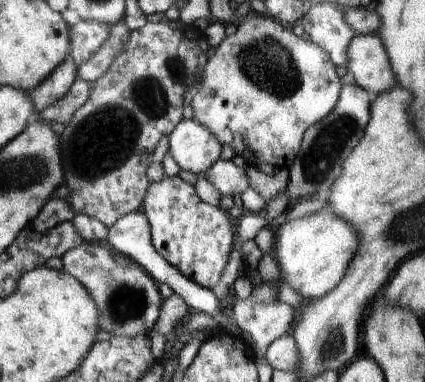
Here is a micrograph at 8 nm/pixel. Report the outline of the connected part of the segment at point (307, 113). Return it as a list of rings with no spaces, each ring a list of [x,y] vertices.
[[[252,9],[236,23],[236,32],[226,36],[219,46],[211,50],[201,80],[202,88],[189,102],[193,118],[210,130],[220,144],[232,146],[237,161],[245,166],[249,163],[268,164],[275,170],[289,170],[294,164],[304,132],[336,108],[342,88],[328,52],[310,39],[304,40],[286,30],[270,15],[262,16]]]

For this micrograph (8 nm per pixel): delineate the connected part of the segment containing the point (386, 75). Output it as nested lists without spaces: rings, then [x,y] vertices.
[[[358,35],[348,45],[347,71],[367,93],[380,94],[394,86],[394,74],[378,36]]]

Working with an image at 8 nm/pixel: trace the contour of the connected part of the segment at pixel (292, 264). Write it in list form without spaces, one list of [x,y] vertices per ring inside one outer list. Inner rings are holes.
[[[328,208],[286,221],[277,228],[276,235],[272,255],[282,272],[281,282],[312,300],[326,296],[338,286],[360,246],[358,232]]]

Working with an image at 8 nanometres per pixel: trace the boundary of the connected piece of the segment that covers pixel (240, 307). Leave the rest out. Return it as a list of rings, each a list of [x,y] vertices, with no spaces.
[[[233,295],[232,317],[242,331],[250,334],[255,349],[255,360],[264,359],[266,349],[274,340],[284,336],[294,320],[294,308],[282,303],[256,304],[250,299]]]

